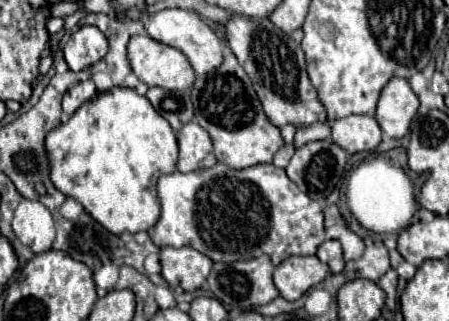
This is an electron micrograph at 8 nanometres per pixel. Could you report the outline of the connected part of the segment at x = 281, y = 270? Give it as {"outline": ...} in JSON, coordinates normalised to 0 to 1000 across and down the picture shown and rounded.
{"outline":[[[644,798],[612,835],[608,866],[635,935],[661,935],[728,854],[733,829],[724,829],[706,798]]]}

